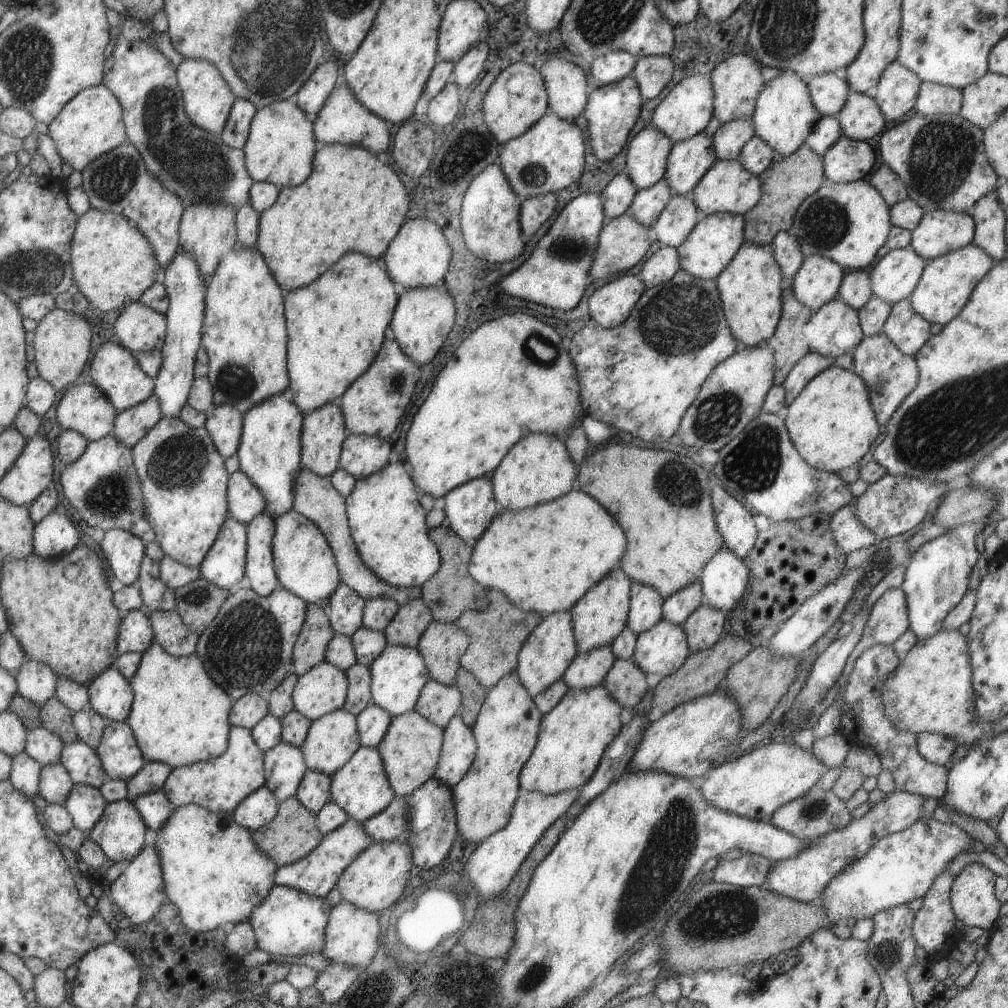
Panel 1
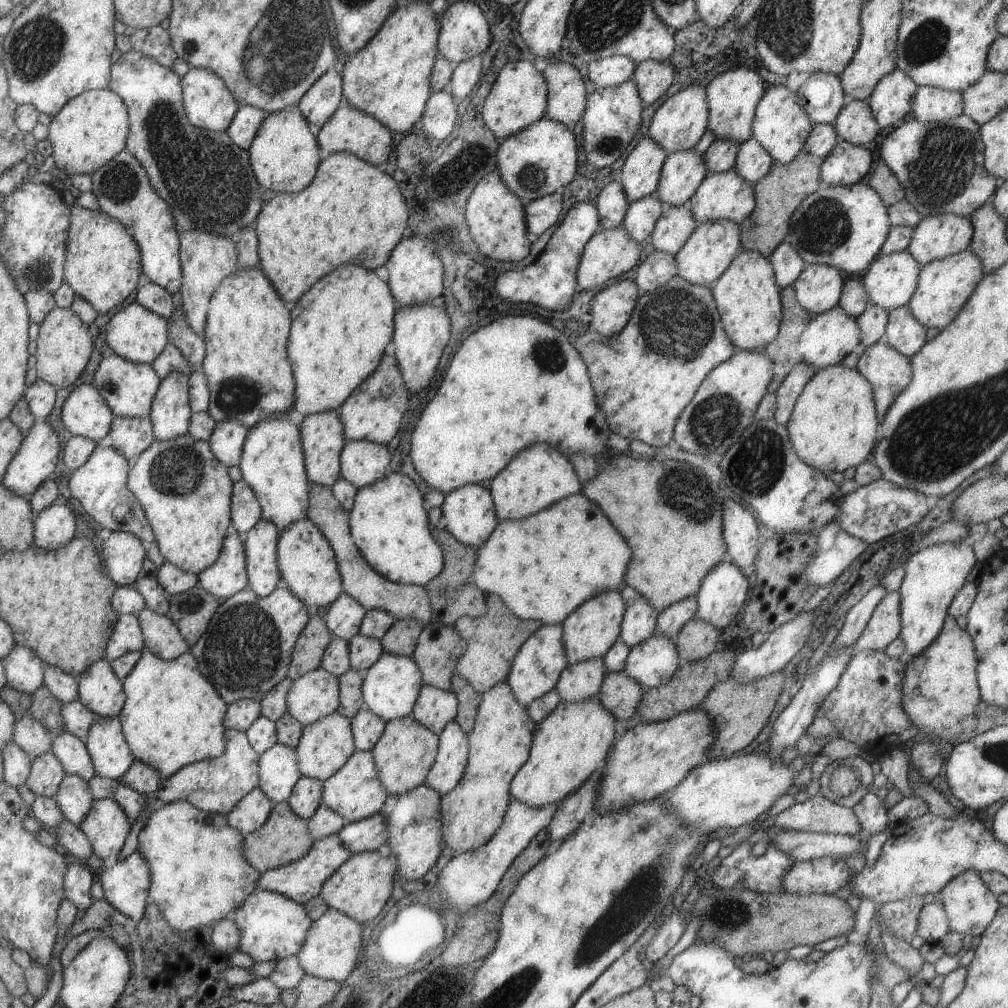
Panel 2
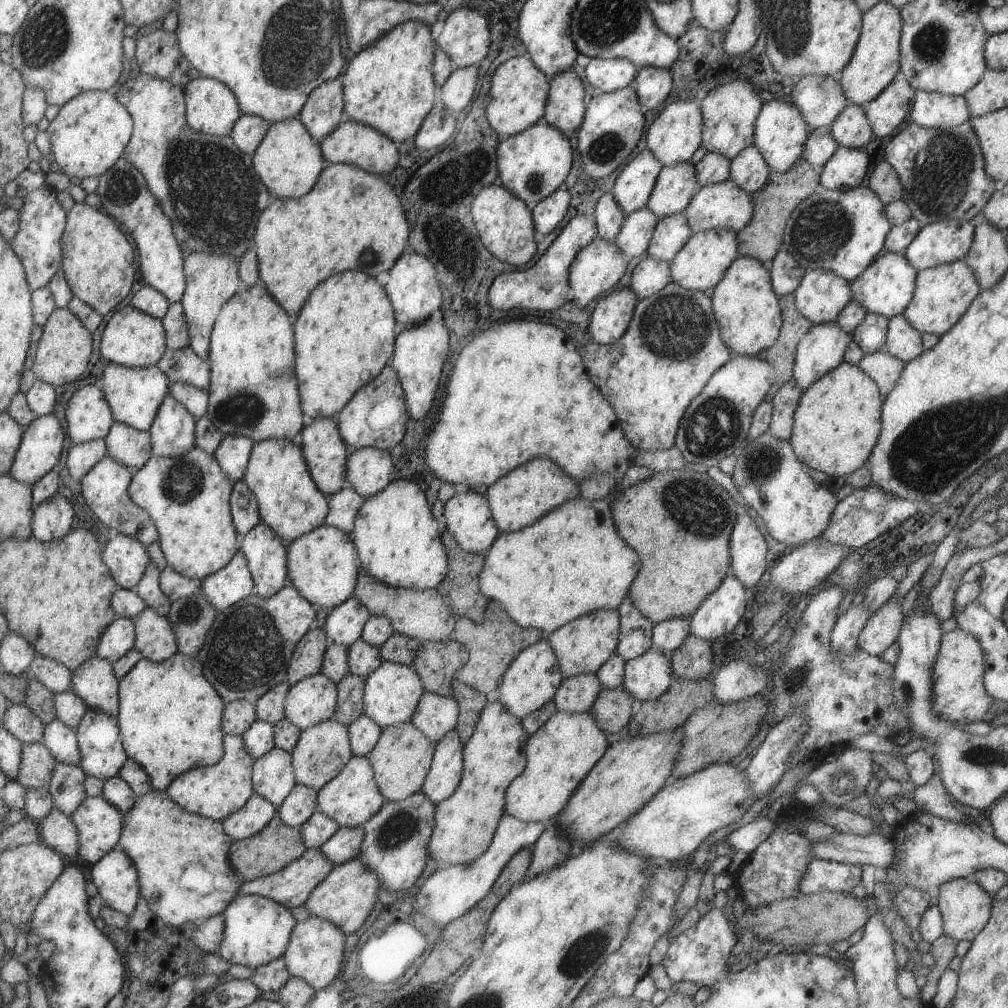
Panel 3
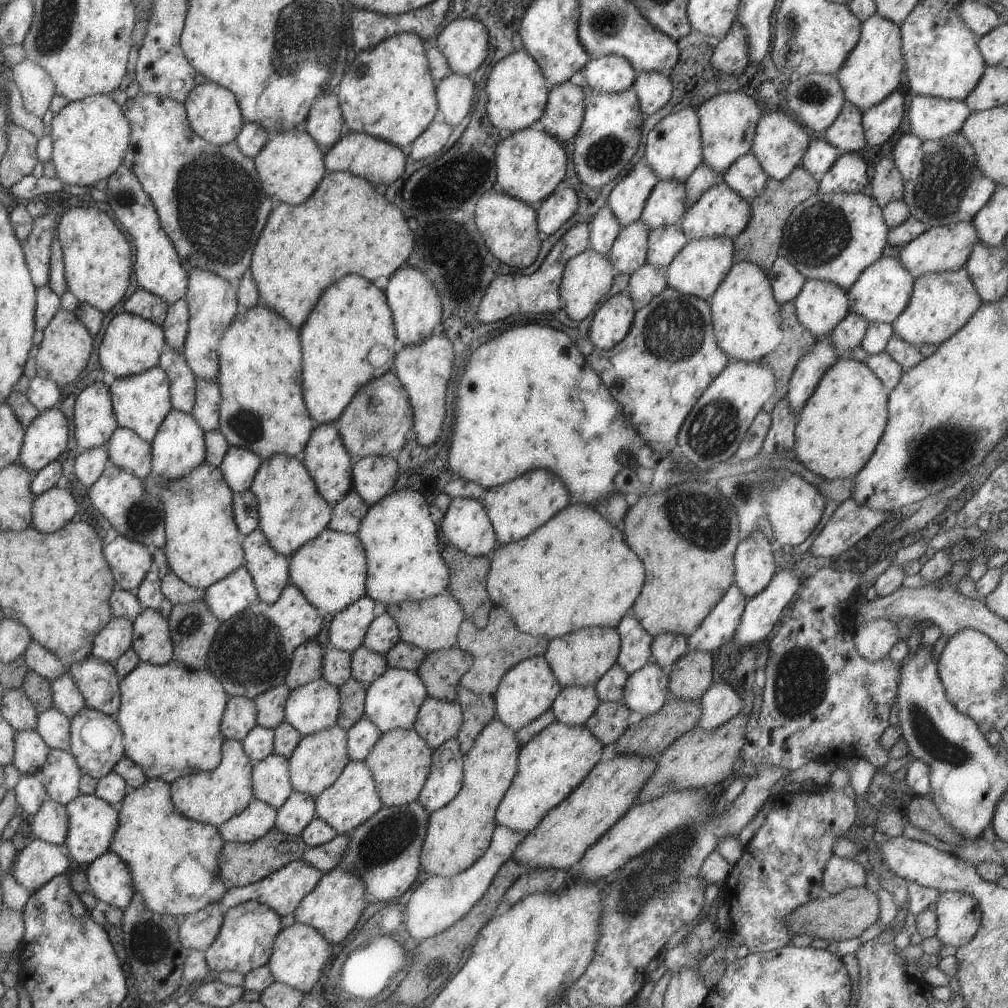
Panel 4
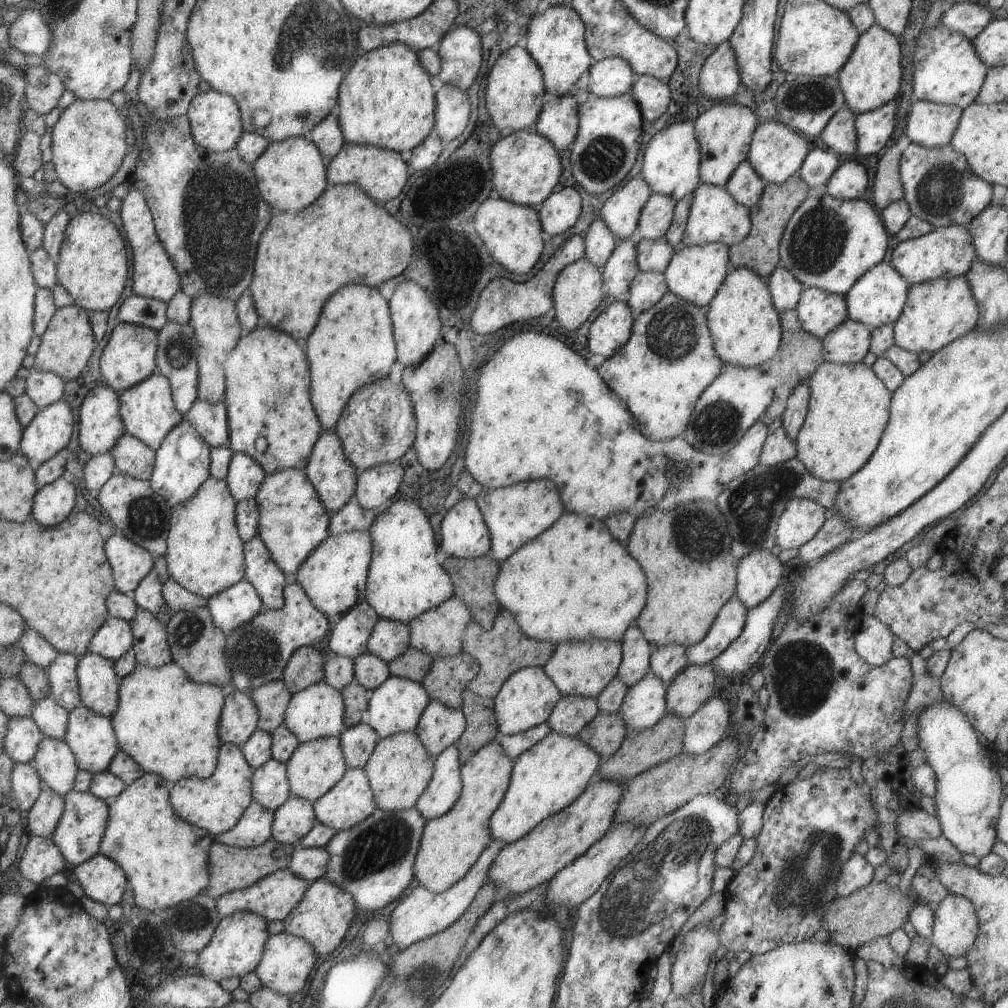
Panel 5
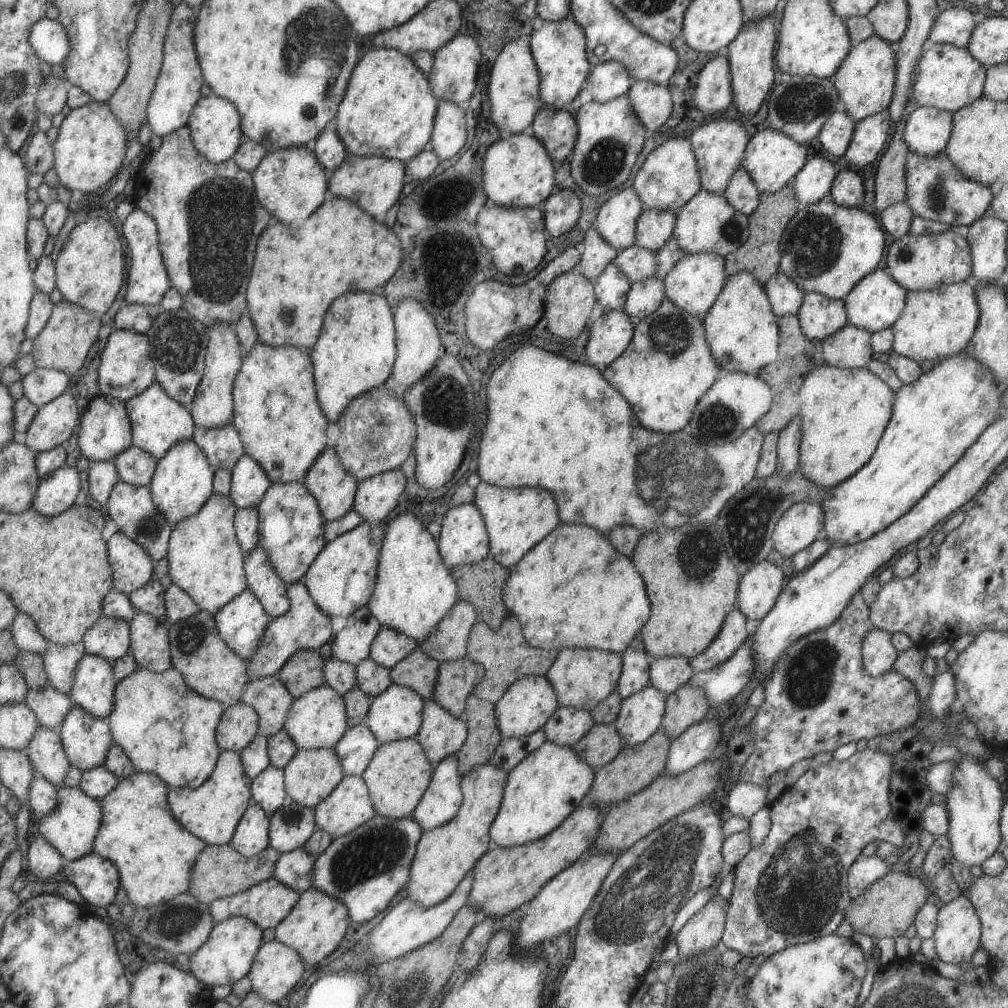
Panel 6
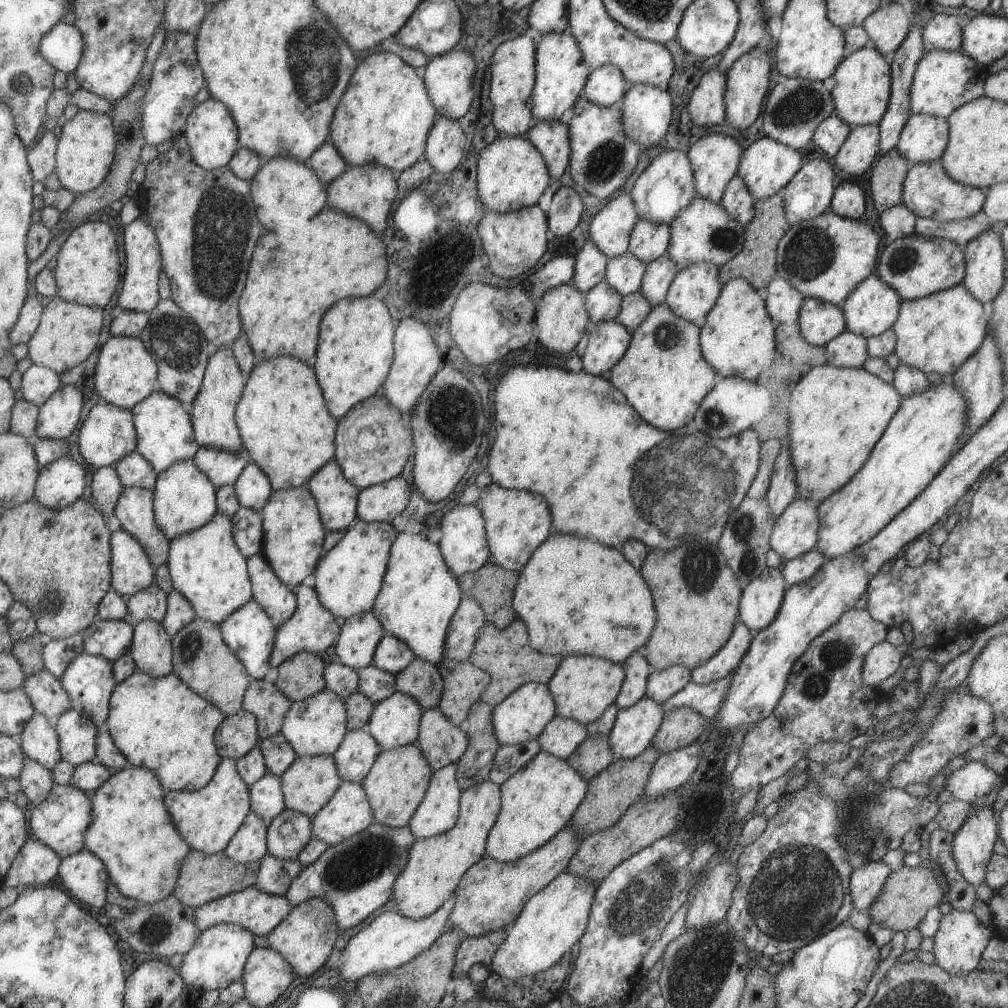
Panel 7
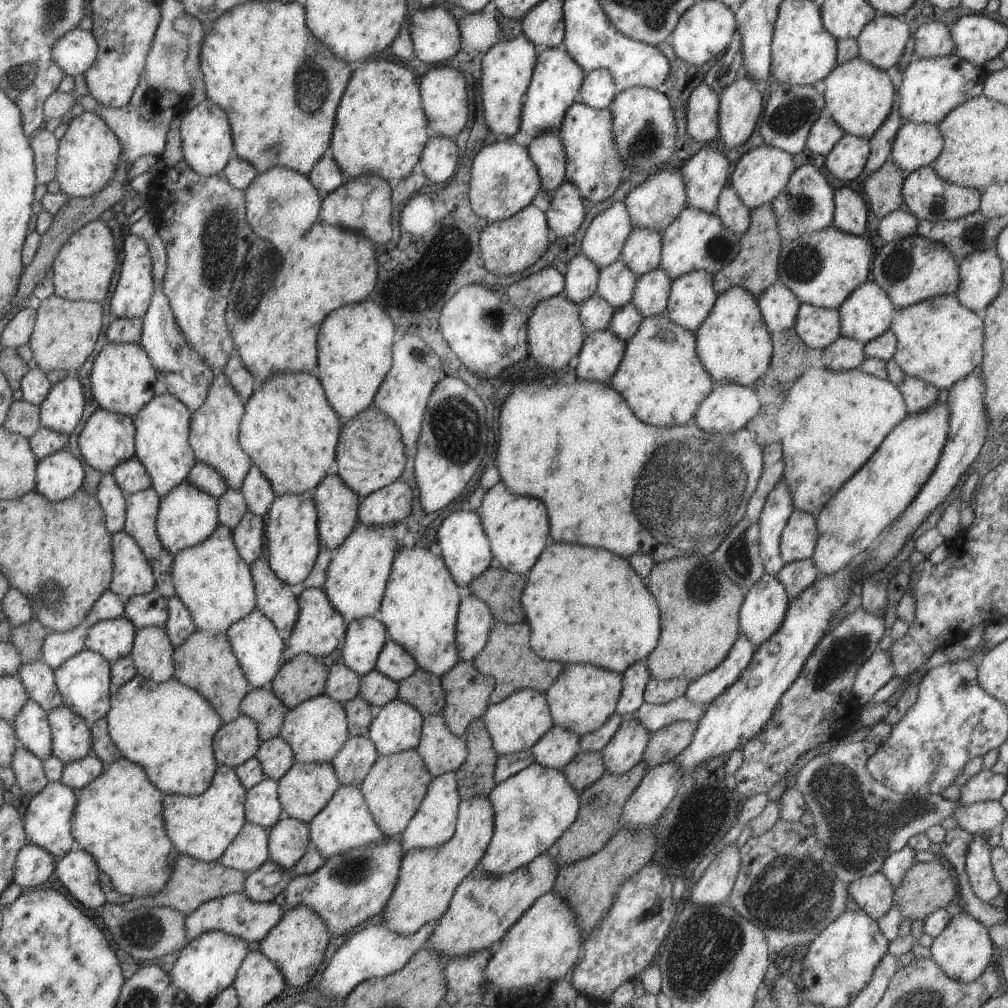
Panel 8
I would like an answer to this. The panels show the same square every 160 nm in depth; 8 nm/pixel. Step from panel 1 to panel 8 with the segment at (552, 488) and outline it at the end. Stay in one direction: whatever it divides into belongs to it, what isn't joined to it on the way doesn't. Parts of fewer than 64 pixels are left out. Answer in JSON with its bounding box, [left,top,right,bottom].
[477,481,549,575]

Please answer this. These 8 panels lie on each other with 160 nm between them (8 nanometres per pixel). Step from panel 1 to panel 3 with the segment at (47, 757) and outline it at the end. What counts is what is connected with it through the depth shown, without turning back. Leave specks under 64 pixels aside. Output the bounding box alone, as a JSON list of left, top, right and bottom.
[2,704,44,745]

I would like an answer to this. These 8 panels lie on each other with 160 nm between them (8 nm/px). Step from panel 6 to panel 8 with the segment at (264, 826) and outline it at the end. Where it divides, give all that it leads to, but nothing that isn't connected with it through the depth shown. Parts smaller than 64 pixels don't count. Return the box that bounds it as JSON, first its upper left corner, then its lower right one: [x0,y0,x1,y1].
[219,821,268,873]

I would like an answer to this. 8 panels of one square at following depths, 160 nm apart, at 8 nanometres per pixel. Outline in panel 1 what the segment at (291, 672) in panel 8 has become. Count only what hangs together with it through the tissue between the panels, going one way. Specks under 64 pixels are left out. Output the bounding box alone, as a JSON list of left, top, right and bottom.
[292,603,334,674]

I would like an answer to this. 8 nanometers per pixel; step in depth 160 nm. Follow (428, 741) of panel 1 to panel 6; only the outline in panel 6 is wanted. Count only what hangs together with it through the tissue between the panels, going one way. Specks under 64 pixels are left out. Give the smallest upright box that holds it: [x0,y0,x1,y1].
[360,737,433,819]

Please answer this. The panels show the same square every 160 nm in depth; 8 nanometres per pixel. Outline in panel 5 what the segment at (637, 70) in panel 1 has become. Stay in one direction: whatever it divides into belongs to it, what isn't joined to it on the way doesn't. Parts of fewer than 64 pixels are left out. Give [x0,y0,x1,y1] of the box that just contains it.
[630,75,669,122]

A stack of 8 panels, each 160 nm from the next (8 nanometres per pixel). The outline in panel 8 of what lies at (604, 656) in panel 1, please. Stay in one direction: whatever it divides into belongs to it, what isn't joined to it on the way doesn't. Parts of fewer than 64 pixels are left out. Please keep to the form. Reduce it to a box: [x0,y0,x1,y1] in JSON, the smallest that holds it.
[530,724,580,770]

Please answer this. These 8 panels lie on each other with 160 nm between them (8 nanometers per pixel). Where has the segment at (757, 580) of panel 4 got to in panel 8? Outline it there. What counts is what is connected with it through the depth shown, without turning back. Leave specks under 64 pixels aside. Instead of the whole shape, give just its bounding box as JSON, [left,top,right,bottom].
[738,572,789,648]

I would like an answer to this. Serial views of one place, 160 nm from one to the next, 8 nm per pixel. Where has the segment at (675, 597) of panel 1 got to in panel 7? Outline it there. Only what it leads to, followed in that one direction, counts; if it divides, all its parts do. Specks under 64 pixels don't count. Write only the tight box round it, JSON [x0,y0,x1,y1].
[645,665,690,703]

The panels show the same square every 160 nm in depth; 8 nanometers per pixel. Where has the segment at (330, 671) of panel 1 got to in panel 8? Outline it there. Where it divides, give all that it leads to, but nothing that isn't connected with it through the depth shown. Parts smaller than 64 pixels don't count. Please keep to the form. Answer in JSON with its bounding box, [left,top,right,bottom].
[278,693,349,763]

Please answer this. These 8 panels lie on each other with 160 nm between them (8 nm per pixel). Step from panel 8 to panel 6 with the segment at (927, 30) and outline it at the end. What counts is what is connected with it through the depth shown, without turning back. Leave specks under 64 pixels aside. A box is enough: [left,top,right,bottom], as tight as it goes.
[928,7,975,48]

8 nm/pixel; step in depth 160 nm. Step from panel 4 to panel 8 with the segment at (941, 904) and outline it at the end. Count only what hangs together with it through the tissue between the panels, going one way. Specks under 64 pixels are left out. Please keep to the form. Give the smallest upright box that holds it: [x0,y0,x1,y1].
[929,910,993,983]

